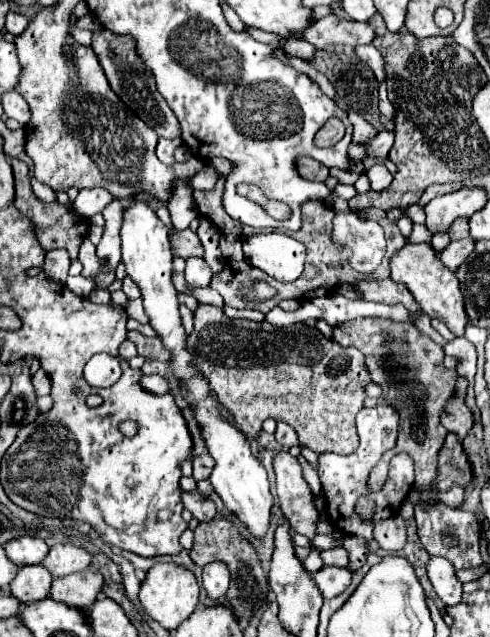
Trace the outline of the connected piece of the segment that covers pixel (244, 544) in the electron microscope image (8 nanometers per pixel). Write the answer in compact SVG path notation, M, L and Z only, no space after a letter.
M213 519L207 523L199 523L199 527L195 529L195 547L189 555L191 555L193 563L199 567L203 567L205 563L213 563L213 561L221 561L221 563L229 565L231 587L227 591L227 601L229 601L229 607L233 609L233 615L237 617L237 621L251 619L253 615L257 615L259 611L265 609L267 577L261 569L261 559L259 559L255 547L251 545L249 537L241 535L237 525L233 525L227 519Z

